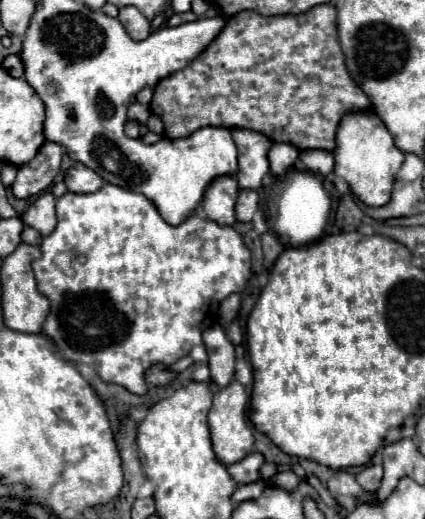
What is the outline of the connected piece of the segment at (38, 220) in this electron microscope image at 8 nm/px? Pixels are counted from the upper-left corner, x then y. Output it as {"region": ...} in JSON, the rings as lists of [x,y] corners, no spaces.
{"region":[[[50,191],[48,193],[42,193],[28,207],[26,213],[18,214],[18,216],[28,227],[34,227],[40,235],[50,235],[54,231],[54,227],[56,227],[54,203],[56,203],[56,199],[52,197]]]}

